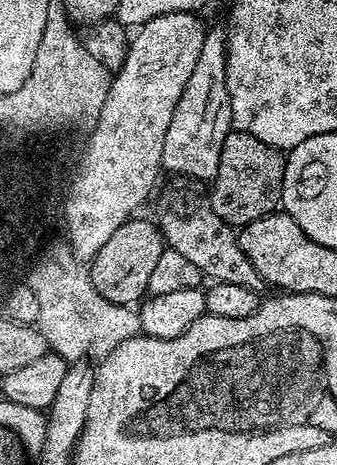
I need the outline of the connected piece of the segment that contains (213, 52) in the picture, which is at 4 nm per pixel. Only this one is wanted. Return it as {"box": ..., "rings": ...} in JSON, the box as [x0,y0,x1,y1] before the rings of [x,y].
{"box":[162,25,233,180],"rings":[[[210,25],[205,32],[203,48],[199,60],[195,60],[195,69],[179,104],[175,104],[175,116],[171,116],[171,125],[167,127],[167,136],[163,136],[162,171],[184,176],[189,180],[205,178],[212,180],[219,168],[219,152],[223,152],[223,140],[227,140],[233,124],[231,116],[231,96],[227,92],[227,60],[229,59],[229,36],[224,25]]]}

